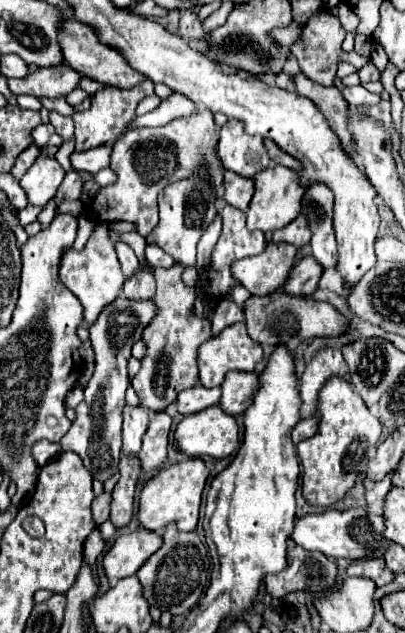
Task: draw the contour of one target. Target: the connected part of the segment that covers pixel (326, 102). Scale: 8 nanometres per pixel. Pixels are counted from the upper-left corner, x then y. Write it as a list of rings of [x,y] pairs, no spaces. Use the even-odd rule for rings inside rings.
[[[304,74],[294,78],[296,84],[296,92],[310,98],[318,110],[322,110],[324,118],[330,122],[330,126],[334,126],[334,132],[338,134],[338,138],[342,138],[342,150],[346,150],[346,154],[350,154],[350,158],[356,160],[358,154],[354,154],[352,148],[352,138],[350,138],[350,128],[346,122],[346,110],[348,110],[348,102],[342,98],[340,90],[336,86],[318,86],[316,82],[310,82]]]

